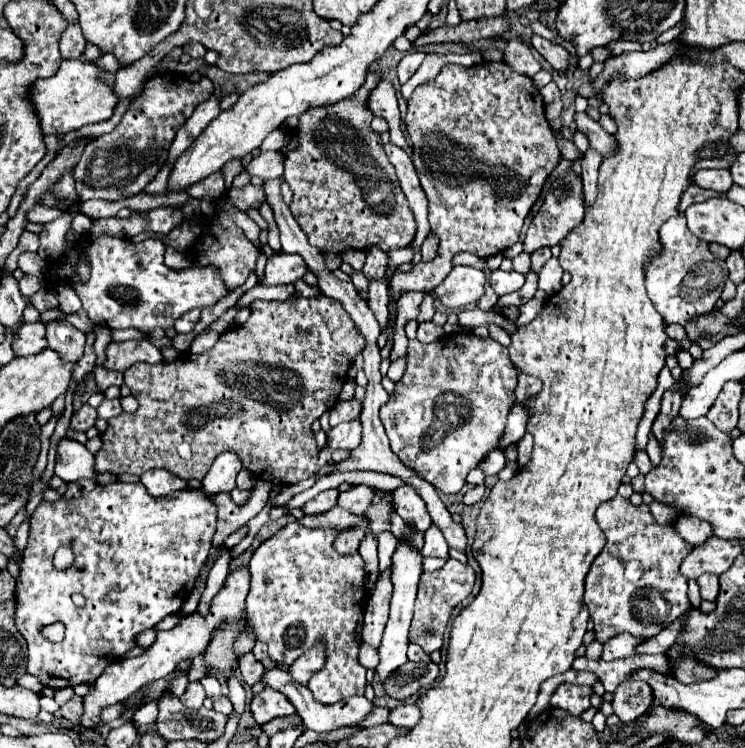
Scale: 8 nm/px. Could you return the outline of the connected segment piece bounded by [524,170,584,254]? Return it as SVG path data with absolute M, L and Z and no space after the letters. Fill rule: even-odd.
M572 170L562 180L550 182L550 190L544 198L544 204L538 210L538 214L532 218L526 238L524 238L524 252L526 254L532 254L534 250L544 248L544 246L550 246L550 248L556 246L572 228L576 228L584 220L584 206L582 206L582 192L580 190L582 190L580 176L576 176Z

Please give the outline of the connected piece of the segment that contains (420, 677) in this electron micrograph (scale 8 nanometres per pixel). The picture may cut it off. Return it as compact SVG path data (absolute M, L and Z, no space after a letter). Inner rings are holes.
M406 662L404 666L400 666L398 672L390 674L384 690L388 696L396 700L404 700L416 694L418 690L426 688L428 684L432 684L436 678L438 678L438 666L434 662L422 666L414 662Z

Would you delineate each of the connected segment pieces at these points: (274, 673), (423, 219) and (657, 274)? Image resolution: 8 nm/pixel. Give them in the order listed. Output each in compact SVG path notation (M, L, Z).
M276 668L268 670L268 672L262 676L260 682L264 682L266 686L270 686L270 688L282 692L282 694L286 694L286 698L288 698L288 700L292 702L292 706L296 708L296 714L302 718L304 726L310 728L310 730L314 730L314 732L332 732L332 730L338 730L338 728L342 728L342 726L358 724L358 722L372 710L372 704L370 704L364 696L352 696L352 698L346 698L346 700L342 700L342 702L338 702L338 704L334 704L334 706L322 706L320 702L314 702L312 694L310 694L310 690L308 690L306 686L294 682L288 672L282 672L282 670L276 670Z
M384 144L384 152L386 156L390 158L392 166L396 168L396 174L398 174L398 180L400 180L400 186L402 186L402 192L410 204L410 210L414 212L414 218L416 218L416 226L418 226L418 232L416 232L416 238L414 238L414 250L418 250L424 242L424 238L430 234L430 222L428 222L428 198L420 186L420 180L418 180L418 174L412 166L412 160L410 156L394 146L394 144Z
M684 214L674 216L670 220L666 220L660 228L660 252L646 262L644 266L644 274L646 274L646 292L648 298L652 300L654 308L658 310L658 314L662 314L664 324L680 324L686 326L686 322L696 316L696 314L708 314L714 310L716 302L720 300L720 294L724 290L724 282L728 278L726 274L726 264L718 258L712 256L712 252L708 250L708 244L702 242L700 238L694 238L694 234L690 234L687 228L686 218Z

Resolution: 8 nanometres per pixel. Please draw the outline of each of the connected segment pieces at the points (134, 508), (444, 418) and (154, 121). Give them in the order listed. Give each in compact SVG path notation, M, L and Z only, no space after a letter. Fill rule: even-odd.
M110 482L110 484L98 484L92 492L88 494L82 494L80 498L72 498L72 500L66 500L66 498L60 498L56 502L46 502L42 500L36 510L34 510L34 516L30 516L30 536L28 536L28 546L24 550L24 558L22 558L22 564L20 564L20 574L16 578L16 628L18 632L24 636L26 644L28 644L28 664L26 664L26 672L32 674L32 676L38 676L40 682L48 688L74 688L78 684L94 684L96 678L106 670L108 664L120 660L126 656L126 652L130 652L134 646L136 646L136 636L148 628L154 628L162 618L170 616L170 614L176 614L180 610L180 606L184 604L186 596L194 590L194 582L200 574L200 568L204 566L206 558L208 558L208 552L212 548L212 538L214 538L214 532L216 532L216 506L208 500L206 494L202 494L202 490L178 490L174 494L168 494L168 496L162 496L162 498L154 498L146 492L146 488L138 482L138 484L124 484L124 482ZM60 546L72 546L74 548L74 566L68 568L68 570L56 570L52 566L52 556L54 552L60 548ZM80 592L84 598L86 598L86 606L84 608L78 608L74 602L72 602L72 594ZM50 624L64 624L66 626L66 636L62 642L54 644L50 642L48 638L42 636L42 628L44 626L50 626Z
M452 332L430 344L412 340L408 346L408 368L396 382L388 402L380 408L380 420L386 428L392 452L406 468L414 470L438 492L458 494L466 482L466 474L496 448L506 426L506 416L516 402L516 384L518 370L508 358L508 348L492 338L480 338L472 332Z
M164 72L150 78L144 92L122 116L120 124L110 134L96 138L84 148L84 154L74 168L80 200L100 198L116 202L144 192L146 184L154 180L158 170L168 160L168 150L176 130L192 116L198 104L212 96L212 90L214 88L208 78L202 78L198 84L192 84L184 76L164 76Z

